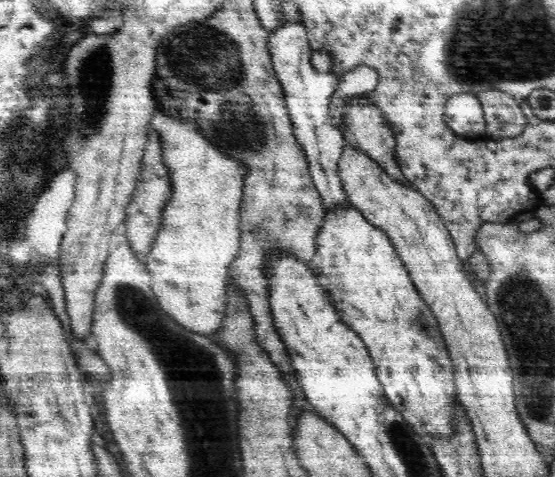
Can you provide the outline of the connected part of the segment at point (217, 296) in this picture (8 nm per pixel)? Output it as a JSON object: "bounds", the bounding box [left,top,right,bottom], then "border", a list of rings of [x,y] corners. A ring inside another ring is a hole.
{"bounds":[142,110,248,337],"border":[[[156,110],[150,123],[162,140],[162,163],[170,172],[172,195],[162,211],[162,227],[158,229],[150,247],[152,251],[142,261],[150,272],[151,288],[166,316],[188,331],[211,337],[221,326],[225,315],[228,269],[237,258],[241,245],[240,209],[244,175],[248,173],[248,168],[240,160],[214,146],[194,120],[182,122]]]}

